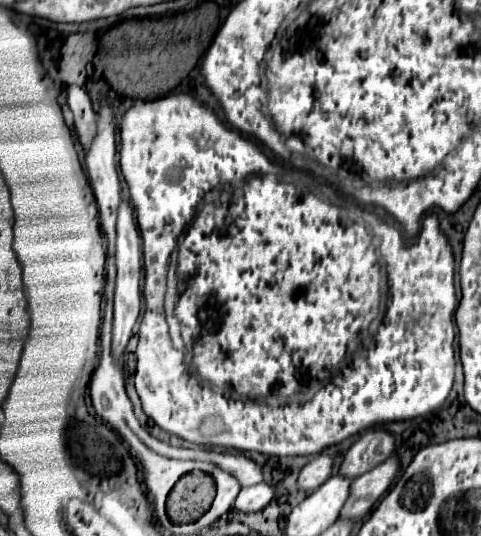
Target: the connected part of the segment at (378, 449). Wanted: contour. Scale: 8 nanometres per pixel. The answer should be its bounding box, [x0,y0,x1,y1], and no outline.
[338,429,394,479]

